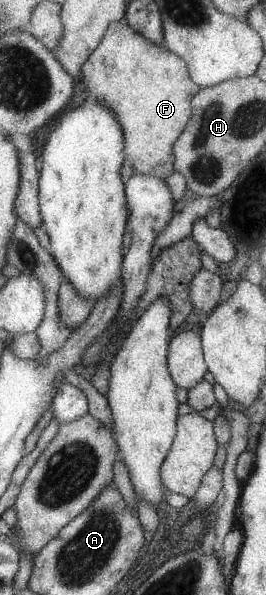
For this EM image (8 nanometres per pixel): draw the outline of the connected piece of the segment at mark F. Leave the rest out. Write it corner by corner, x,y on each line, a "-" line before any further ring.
113,21
80,66
80,73
87,92
94,96
93,100
98,97
98,101
111,110
121,127
125,150
120,168
121,178
127,180
130,176
144,174
165,180
174,170
172,144
185,128
190,117
190,100
200,89
189,78
185,62
162,45
149,42
127,23

